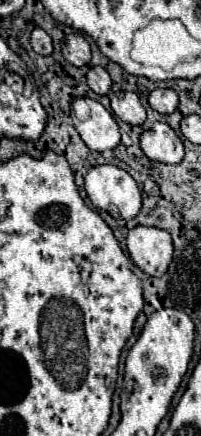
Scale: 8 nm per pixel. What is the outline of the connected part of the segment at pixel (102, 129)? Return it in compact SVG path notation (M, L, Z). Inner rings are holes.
M85 98L85 100L91 108L91 116L87 120L73 118L73 126L77 128L81 140L91 150L95 150L95 152L113 150L121 140L119 126L117 126L115 118L97 100L91 100L91 98Z

